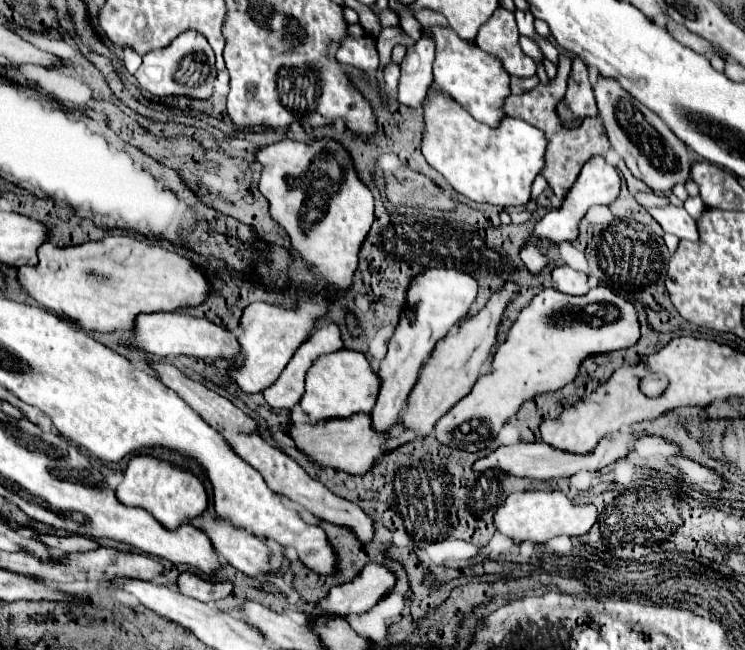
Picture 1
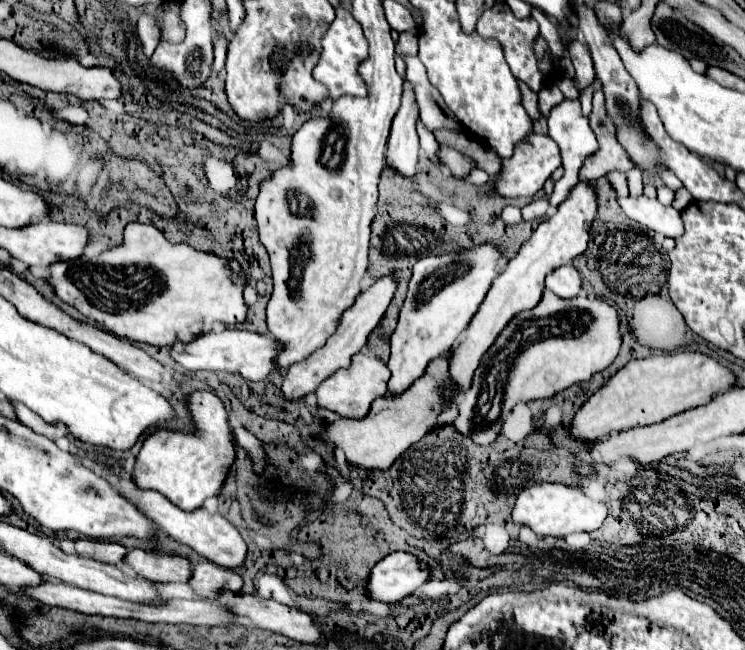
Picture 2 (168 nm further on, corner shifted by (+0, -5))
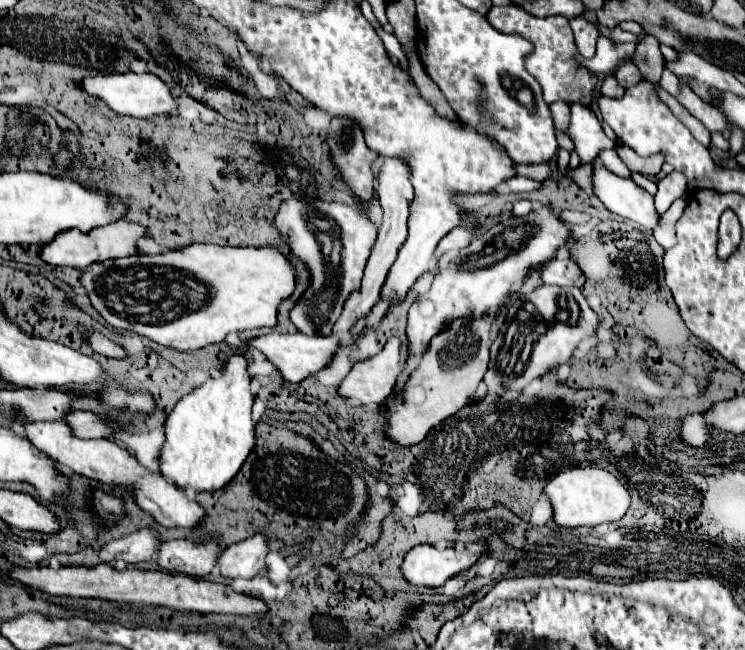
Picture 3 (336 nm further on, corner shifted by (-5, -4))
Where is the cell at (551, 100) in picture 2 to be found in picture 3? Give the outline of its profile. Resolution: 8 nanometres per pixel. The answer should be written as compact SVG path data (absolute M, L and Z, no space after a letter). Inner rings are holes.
M556 101L556 103L550 105L550 109L552 109L552 113L554 113L556 129L562 131L562 133L566 133L568 123L570 123L570 107L568 107L566 103L562 103L562 101Z

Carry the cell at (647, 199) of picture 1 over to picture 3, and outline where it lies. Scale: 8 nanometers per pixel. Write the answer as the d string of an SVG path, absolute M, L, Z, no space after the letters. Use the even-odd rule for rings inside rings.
M606 149L600 153L600 159L606 167L610 167L610 171L614 171L616 175L622 175L622 177L630 177L630 171L628 167L624 165L624 161L618 159L618 153L614 149Z

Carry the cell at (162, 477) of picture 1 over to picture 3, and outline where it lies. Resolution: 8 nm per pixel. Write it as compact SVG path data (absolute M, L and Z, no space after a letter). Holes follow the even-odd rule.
M232 355L224 363L224 369L218 379L208 379L202 387L184 395L176 403L174 411L166 419L166 443L160 451L160 471L164 477L168 477L174 485L182 489L196 489L196 491L216 491L232 481L232 477L238 473L248 453L256 445L256 427L250 415L254 403L250 381L252 377L248 375L246 357Z

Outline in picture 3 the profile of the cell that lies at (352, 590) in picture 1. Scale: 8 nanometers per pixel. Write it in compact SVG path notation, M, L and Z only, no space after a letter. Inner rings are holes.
M486 541L466 543L462 553L452 547L440 551L432 545L416 545L404 557L402 573L414 585L440 587L456 573L472 567L484 553L488 553Z

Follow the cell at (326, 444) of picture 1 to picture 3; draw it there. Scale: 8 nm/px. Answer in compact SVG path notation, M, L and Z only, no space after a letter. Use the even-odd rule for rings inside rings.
M482 315L480 319L456 319L432 339L404 389L400 389L396 397L388 401L386 435L392 441L402 447L420 443L432 427L458 413L470 401L484 377L484 371L488 369L492 321L494 317L488 315Z

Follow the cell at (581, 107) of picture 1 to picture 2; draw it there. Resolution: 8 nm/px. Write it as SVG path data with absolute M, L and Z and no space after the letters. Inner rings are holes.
M573 40L571 46L569 46L569 56L573 60L573 66L575 66L575 88L579 92L583 92L585 88L593 86L595 82L595 70L593 70L593 60L587 52L587 48L583 48L583 44L579 40Z

